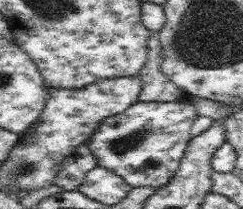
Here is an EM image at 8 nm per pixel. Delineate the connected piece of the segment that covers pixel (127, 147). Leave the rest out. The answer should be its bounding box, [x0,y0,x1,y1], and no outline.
[87,100,197,190]

